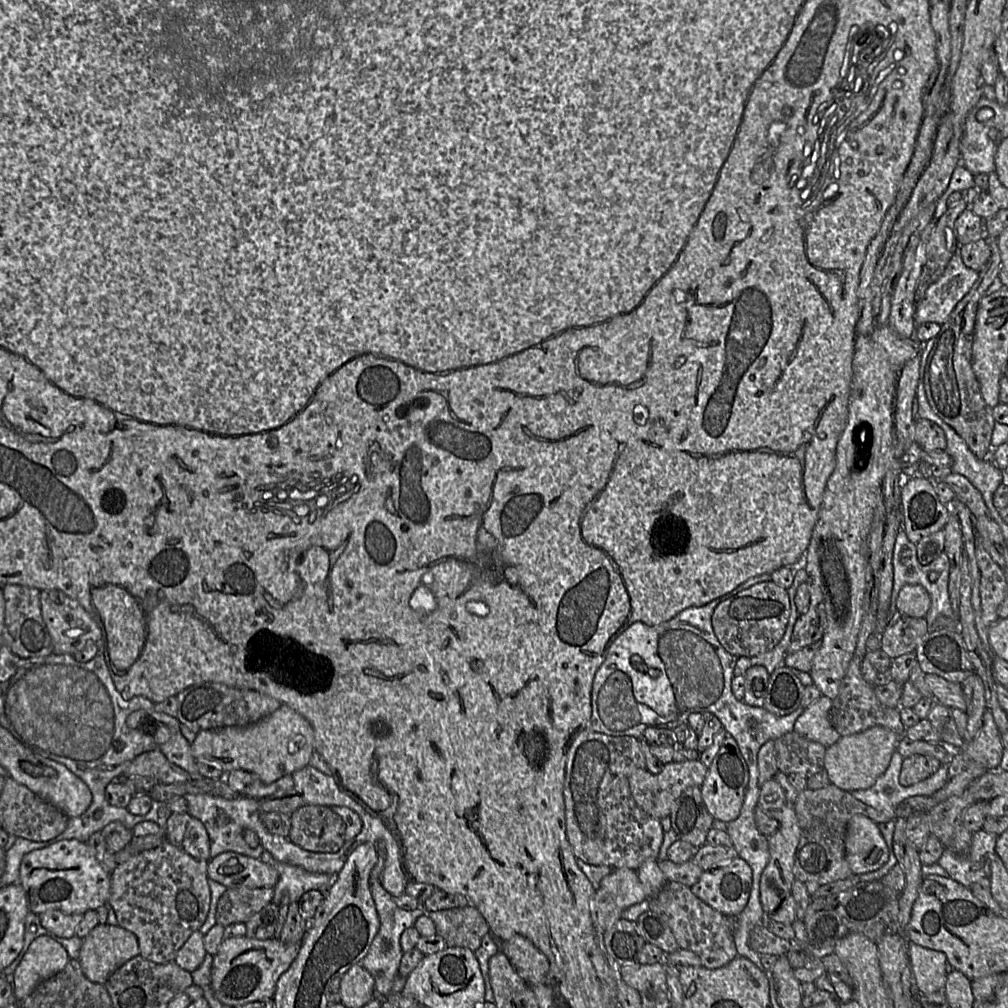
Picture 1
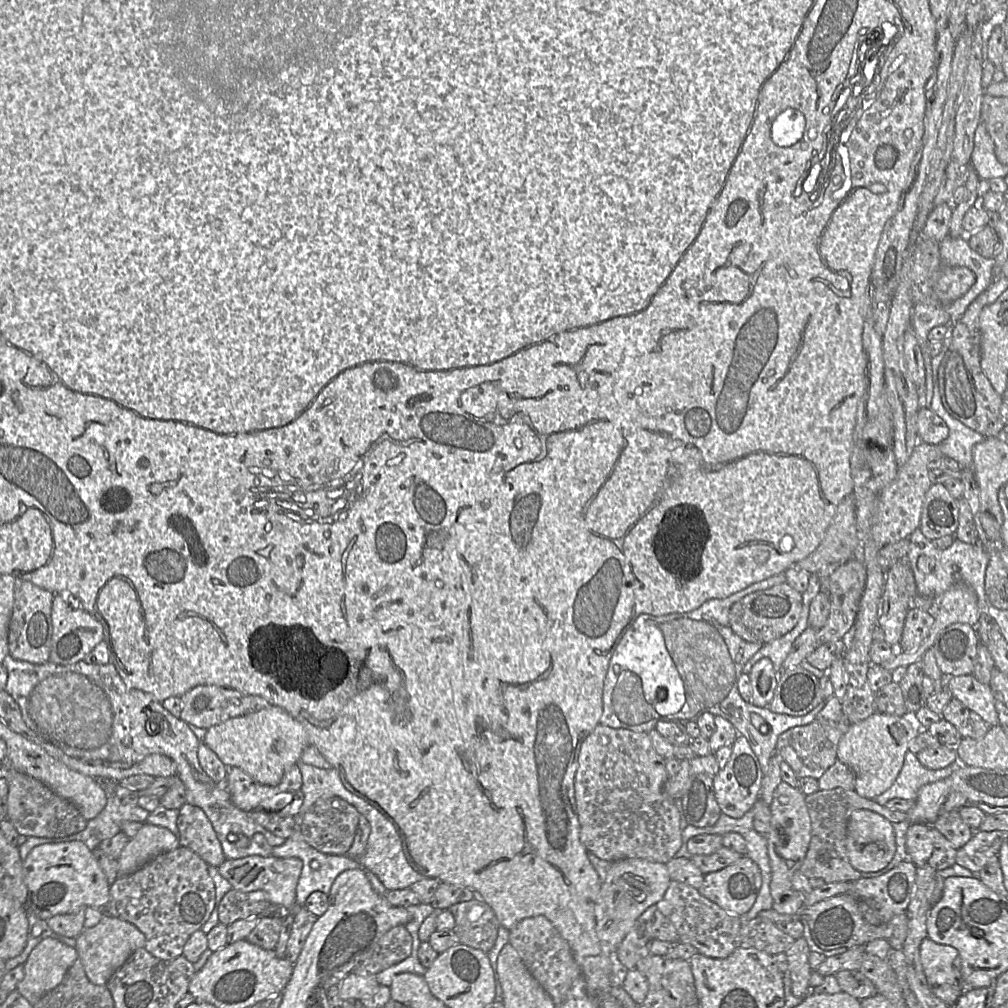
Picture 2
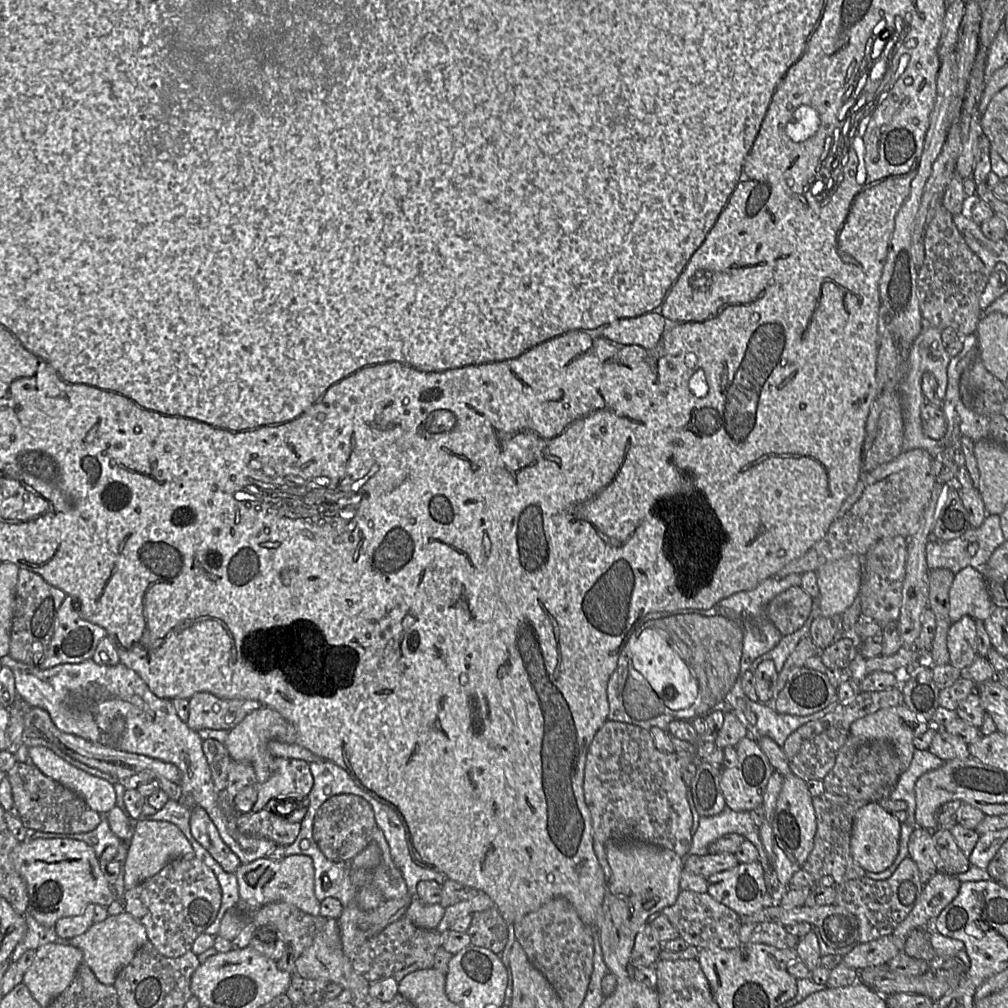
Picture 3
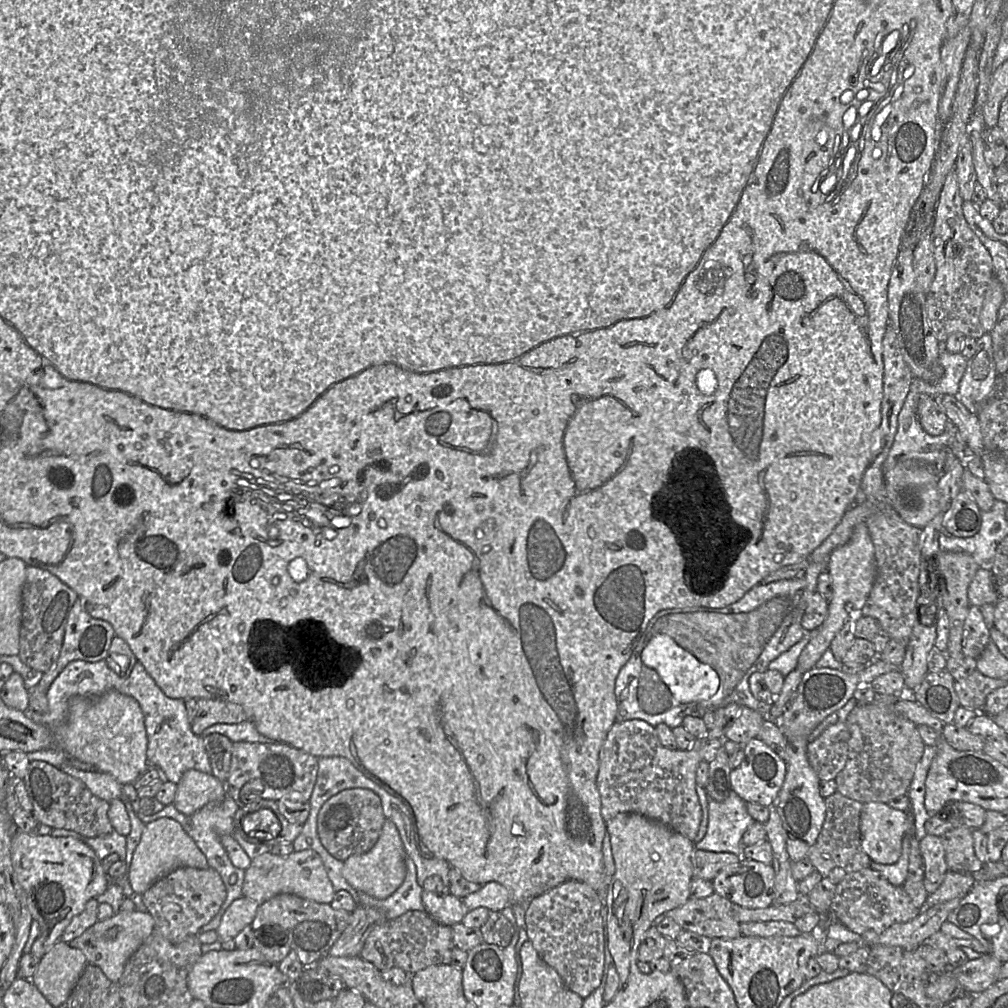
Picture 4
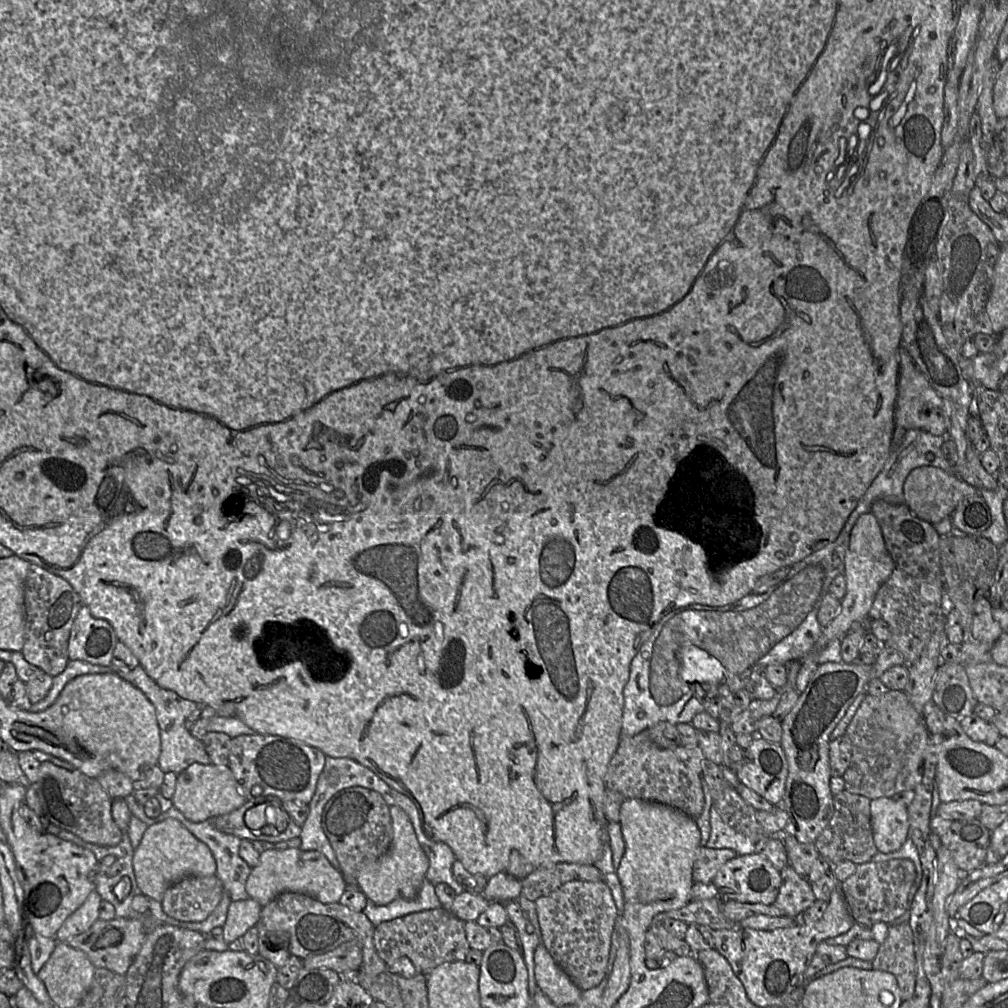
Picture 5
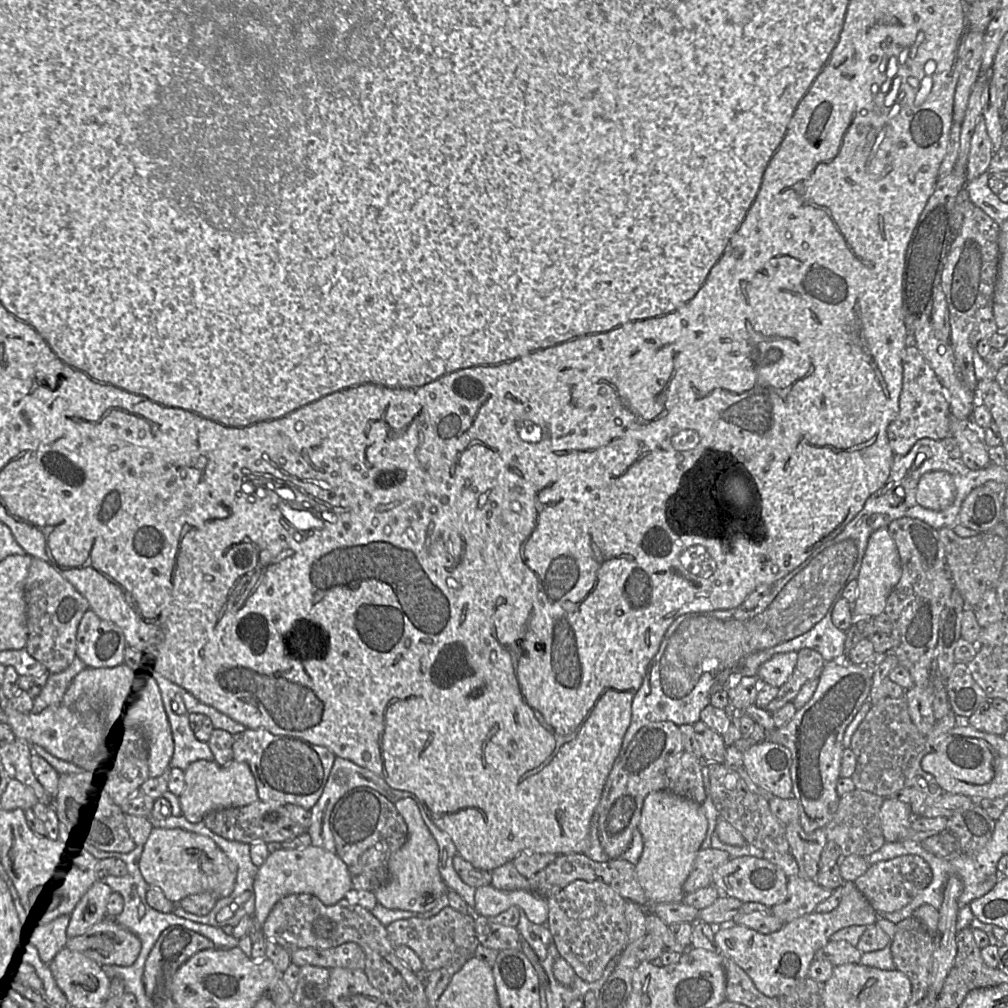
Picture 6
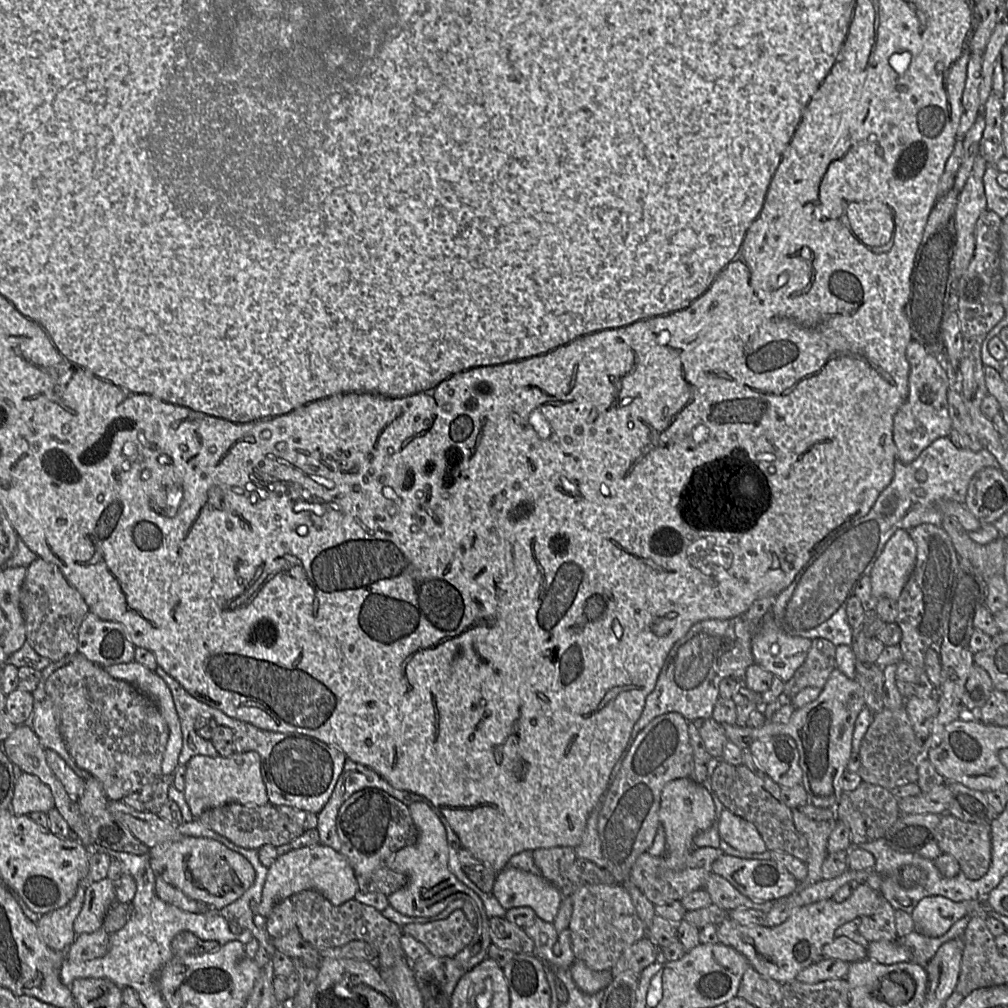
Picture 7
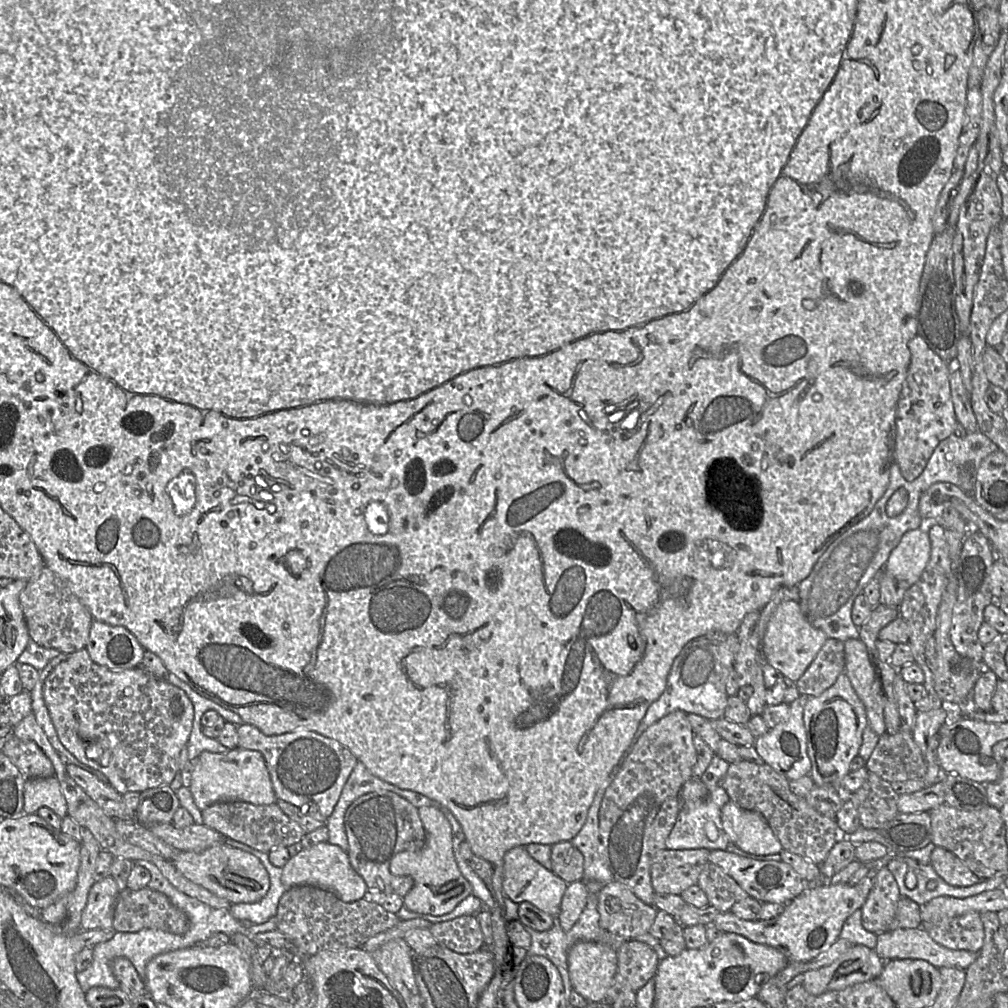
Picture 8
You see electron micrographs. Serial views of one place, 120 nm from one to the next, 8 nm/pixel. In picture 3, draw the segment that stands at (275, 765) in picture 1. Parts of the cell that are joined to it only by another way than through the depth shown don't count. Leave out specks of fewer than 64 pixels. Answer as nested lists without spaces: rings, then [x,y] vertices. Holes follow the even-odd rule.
[[[261,706],[248,713],[244,719],[234,728],[228,730],[224,741],[232,760],[247,762],[254,768],[257,783],[264,783],[272,774],[272,762],[274,757],[268,751],[267,745],[270,741],[279,741],[287,744],[294,744],[296,729],[286,721],[277,711],[268,706]]]

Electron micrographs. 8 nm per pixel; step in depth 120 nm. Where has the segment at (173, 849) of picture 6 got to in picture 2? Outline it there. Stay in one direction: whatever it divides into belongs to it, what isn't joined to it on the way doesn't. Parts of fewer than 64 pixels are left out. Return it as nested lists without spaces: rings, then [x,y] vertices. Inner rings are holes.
[[[145,822],[117,858],[118,876],[128,875],[159,854],[179,846],[179,839],[171,830]]]

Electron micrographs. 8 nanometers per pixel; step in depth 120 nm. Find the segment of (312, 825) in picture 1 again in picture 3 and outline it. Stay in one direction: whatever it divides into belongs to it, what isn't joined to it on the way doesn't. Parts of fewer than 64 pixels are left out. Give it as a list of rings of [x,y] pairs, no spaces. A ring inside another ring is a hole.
[[[339,794],[328,798],[318,808],[313,820],[313,839],[327,859],[350,862],[372,841],[377,826],[373,809],[363,797]]]

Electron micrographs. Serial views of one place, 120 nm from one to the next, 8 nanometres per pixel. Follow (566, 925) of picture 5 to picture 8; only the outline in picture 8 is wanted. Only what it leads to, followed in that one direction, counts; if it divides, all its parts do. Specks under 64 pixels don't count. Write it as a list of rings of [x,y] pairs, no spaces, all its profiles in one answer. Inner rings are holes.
[[[611,882],[597,896],[599,925],[625,941],[648,933],[658,910],[642,902],[626,885]]]

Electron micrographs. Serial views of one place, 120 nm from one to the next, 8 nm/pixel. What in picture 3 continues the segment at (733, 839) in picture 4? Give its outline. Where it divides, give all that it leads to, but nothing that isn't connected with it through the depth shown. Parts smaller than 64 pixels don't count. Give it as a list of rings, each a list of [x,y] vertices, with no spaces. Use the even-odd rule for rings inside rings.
[[[726,806],[718,815],[700,817],[698,828],[692,836],[692,844],[688,854],[707,855],[711,843],[730,833],[743,835],[757,848],[758,862],[763,868],[767,889],[765,907],[778,906],[779,903],[772,903],[770,897],[772,866],[762,844],[759,828],[754,824],[749,812],[736,812]]]

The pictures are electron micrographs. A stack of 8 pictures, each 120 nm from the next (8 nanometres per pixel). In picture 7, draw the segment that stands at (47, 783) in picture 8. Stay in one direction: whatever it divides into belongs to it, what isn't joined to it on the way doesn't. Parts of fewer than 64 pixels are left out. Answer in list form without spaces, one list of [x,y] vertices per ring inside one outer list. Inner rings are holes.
[[[22,772],[16,779],[11,809],[16,815],[29,815],[32,812],[40,811],[47,813],[55,808],[54,798],[51,789],[37,776]]]

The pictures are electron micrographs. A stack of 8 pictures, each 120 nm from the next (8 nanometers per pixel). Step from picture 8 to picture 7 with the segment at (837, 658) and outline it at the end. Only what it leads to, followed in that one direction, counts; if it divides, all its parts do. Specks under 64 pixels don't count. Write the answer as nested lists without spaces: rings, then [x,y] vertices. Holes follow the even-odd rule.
[[[812,639],[804,663],[792,678],[784,684],[782,696],[791,700],[805,688],[822,689],[831,672],[836,668],[836,646],[826,639]]]

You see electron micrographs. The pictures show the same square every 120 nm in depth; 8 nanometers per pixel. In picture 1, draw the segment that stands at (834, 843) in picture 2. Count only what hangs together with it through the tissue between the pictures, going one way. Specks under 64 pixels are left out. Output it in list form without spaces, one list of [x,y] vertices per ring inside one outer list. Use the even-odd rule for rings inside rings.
[[[829,784],[828,786],[799,792],[794,809],[801,829],[795,852],[793,874],[801,882],[817,882],[821,886],[846,879],[854,873],[845,857],[845,835],[849,820],[854,815],[864,815],[877,824],[896,819],[895,813],[883,813],[852,796],[849,791]]]

